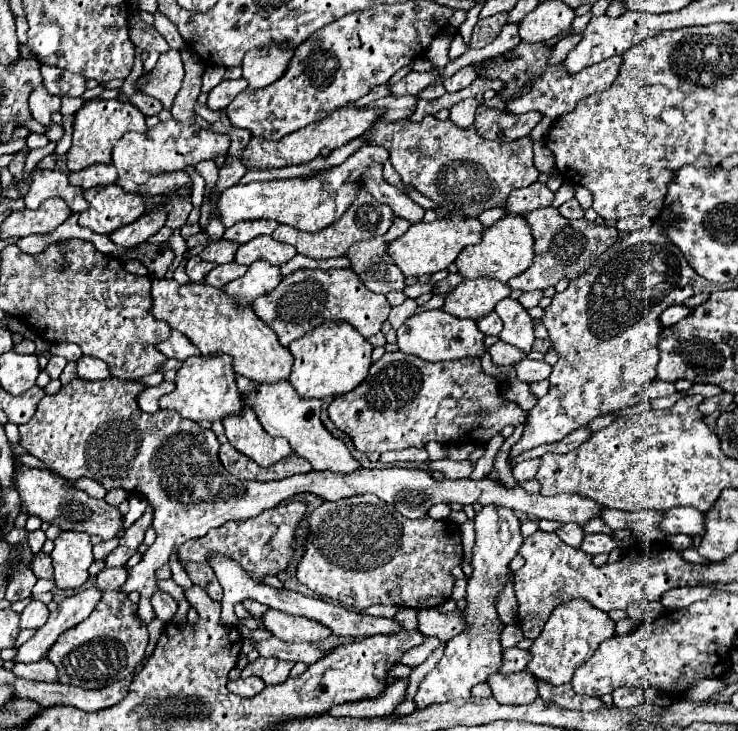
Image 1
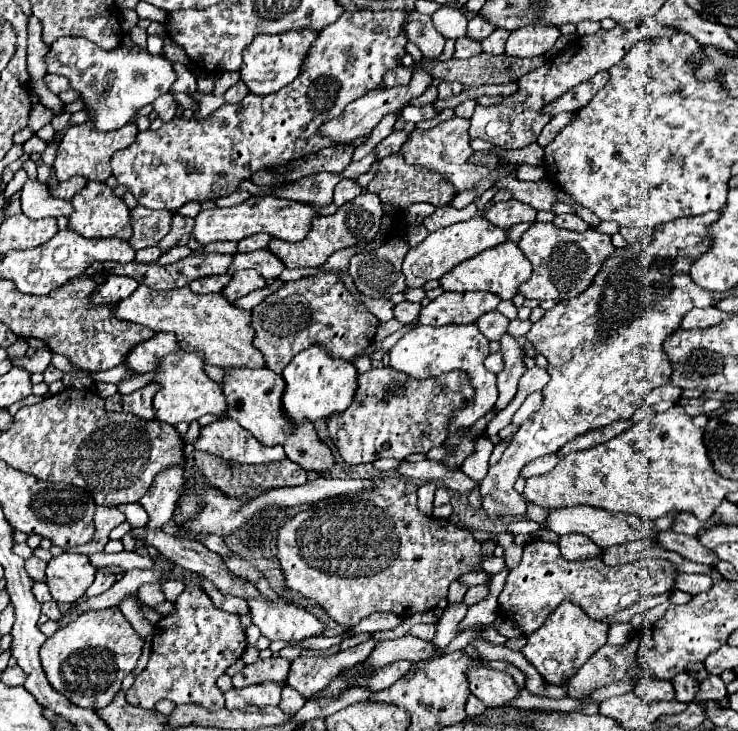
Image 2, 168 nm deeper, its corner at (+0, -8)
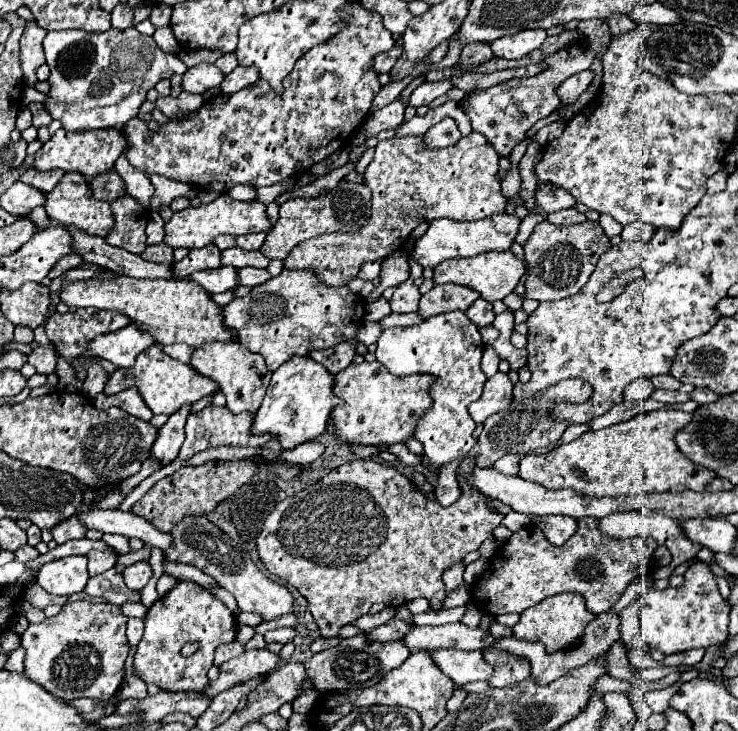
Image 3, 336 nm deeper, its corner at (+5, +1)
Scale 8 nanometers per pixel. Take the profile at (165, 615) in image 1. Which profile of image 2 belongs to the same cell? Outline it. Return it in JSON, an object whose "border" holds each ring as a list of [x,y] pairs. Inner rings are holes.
{"border":[[[156,582],[156,584],[140,586],[140,588],[138,588],[138,598],[140,598],[140,602],[144,602],[144,604],[148,604],[148,606],[158,606],[158,604],[166,602],[166,598],[164,598],[158,582]]]}

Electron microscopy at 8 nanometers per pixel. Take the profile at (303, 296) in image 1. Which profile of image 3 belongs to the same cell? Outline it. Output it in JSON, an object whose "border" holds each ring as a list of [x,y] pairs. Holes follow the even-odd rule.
{"border":[[[283,269],[277,277],[269,279],[267,283],[253,287],[245,297],[233,299],[223,309],[225,325],[237,329],[239,343],[253,353],[263,355],[271,371],[279,369],[279,365],[289,361],[289,357],[293,355],[307,355],[313,349],[329,349],[337,343],[351,341],[357,329],[363,325],[363,315],[365,315],[365,301],[355,293],[351,293],[349,287],[327,287],[309,271],[289,271],[289,269]]]}

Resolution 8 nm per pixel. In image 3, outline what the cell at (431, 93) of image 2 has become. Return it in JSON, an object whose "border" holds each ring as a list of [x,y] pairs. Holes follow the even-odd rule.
{"border":[[[397,97],[389,105],[375,111],[365,122],[365,135],[367,138],[375,137],[379,132],[392,129],[400,125],[405,120],[406,106]]]}

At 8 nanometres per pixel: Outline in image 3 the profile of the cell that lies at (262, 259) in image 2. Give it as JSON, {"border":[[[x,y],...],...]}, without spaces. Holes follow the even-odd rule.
{"border":[[[233,247],[233,249],[225,249],[221,253],[221,265],[231,265],[235,269],[241,269],[241,267],[265,269],[267,263],[269,263],[269,259],[259,251],[243,251],[239,247]]]}

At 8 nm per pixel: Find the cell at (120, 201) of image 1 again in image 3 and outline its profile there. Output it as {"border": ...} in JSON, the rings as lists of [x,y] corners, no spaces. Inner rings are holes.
{"border":[[[65,173],[63,175],[61,183],[57,183],[51,193],[47,193],[45,211],[47,211],[49,219],[55,219],[63,225],[75,225],[77,229],[81,229],[89,235],[105,237],[109,233],[109,229],[113,229],[113,213],[109,209],[109,203],[97,201],[93,197],[91,187],[87,185],[87,181],[81,173]]]}

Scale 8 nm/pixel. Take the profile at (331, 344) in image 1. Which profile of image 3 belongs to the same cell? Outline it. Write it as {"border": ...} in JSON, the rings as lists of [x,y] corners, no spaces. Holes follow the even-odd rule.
{"border":[[[291,357],[273,373],[267,395],[253,417],[253,431],[271,433],[279,439],[281,449],[293,449],[323,435],[331,419],[331,411],[339,403],[341,399],[333,393],[333,375],[329,375],[327,369],[309,357]]]}

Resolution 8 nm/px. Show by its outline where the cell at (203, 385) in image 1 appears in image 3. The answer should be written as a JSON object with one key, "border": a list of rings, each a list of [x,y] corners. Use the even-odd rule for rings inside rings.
{"border":[[[153,343],[141,355],[137,355],[135,365],[127,373],[125,373],[125,369],[117,369],[115,373],[111,373],[103,393],[105,395],[115,395],[119,391],[125,391],[127,387],[137,387],[139,395],[143,397],[143,401],[147,403],[147,407],[155,415],[159,415],[159,413],[171,415],[179,407],[183,407],[187,403],[195,403],[195,401],[199,401],[199,399],[203,399],[203,397],[207,397],[207,395],[211,395],[213,391],[219,389],[219,385],[213,383],[209,377],[197,375],[197,371],[191,365],[179,363],[173,357],[165,355],[157,343]]]}

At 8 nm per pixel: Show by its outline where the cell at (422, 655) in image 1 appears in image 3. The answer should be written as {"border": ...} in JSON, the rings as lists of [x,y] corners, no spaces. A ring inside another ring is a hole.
{"border":[[[361,631],[355,637],[343,639],[339,645],[315,653],[307,663],[307,675],[317,691],[343,691],[343,689],[363,689],[373,687],[385,673],[399,667],[409,657],[409,647],[403,641],[369,641],[367,633]]]}

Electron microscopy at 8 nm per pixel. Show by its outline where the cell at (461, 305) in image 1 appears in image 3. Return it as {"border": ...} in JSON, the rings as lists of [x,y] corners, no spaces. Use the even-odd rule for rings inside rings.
{"border":[[[435,285],[429,293],[421,295],[419,301],[419,315],[423,319],[431,317],[431,315],[439,315],[445,311],[465,311],[475,299],[477,299],[477,291],[469,289],[469,287],[461,287],[461,285]]]}

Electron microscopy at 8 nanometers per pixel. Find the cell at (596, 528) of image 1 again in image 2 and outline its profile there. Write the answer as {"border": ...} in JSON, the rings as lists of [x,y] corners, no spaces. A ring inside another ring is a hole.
{"border":[[[658,532],[656,544],[660,544],[666,550],[678,552],[680,556],[694,560],[694,562],[702,562],[708,566],[714,566],[714,558],[718,558],[714,552],[706,550],[694,536],[684,536],[678,532]]]}

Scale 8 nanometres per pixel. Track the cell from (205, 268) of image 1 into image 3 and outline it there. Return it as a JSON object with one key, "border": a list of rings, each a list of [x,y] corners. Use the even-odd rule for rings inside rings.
{"border":[[[217,267],[217,269],[207,269],[207,271],[197,271],[191,275],[195,283],[199,283],[207,293],[223,293],[231,291],[239,285],[237,269],[233,267]]]}

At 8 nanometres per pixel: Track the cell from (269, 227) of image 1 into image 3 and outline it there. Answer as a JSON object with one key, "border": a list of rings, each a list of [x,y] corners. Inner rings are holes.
{"border":[[[249,233],[249,235],[239,235],[237,237],[237,247],[245,249],[245,251],[255,251],[263,245],[267,233]]]}

